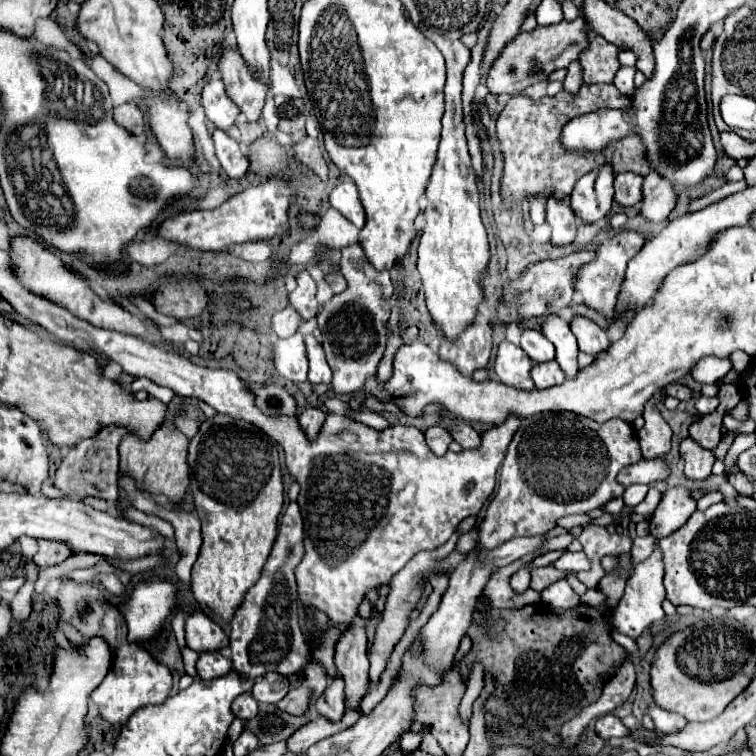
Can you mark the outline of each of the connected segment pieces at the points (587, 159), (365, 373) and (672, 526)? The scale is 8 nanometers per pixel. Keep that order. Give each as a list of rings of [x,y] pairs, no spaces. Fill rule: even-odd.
[[[582,84],[578,94],[560,92],[552,98],[540,100],[532,100],[528,96],[514,96],[496,120],[496,138],[500,142],[500,150],[504,156],[504,174],[500,180],[504,204],[512,206],[516,200],[536,194],[542,194],[546,198],[566,198],[570,196],[580,176],[600,166],[612,166],[616,174],[636,172],[640,176],[646,176],[650,172],[650,166],[644,158],[640,138],[636,136],[624,138],[622,142],[612,144],[612,148],[600,154],[570,154],[560,146],[560,130],[572,118],[600,108],[624,108],[628,104],[630,98],[620,94],[614,84]]]
[[[350,244],[342,248],[340,270],[348,282],[348,290],[332,296],[330,302],[324,304],[322,312],[318,314],[318,328],[324,334],[322,346],[326,352],[328,366],[334,374],[332,380],[334,392],[352,394],[354,390],[360,390],[366,384],[366,380],[372,378],[374,374],[380,384],[384,384],[386,378],[392,376],[392,358],[396,350],[402,346],[402,336],[398,324],[390,326],[390,336],[388,336],[392,296],[394,296],[390,274],[374,270],[368,258],[364,258],[364,250],[360,250],[360,244]],[[386,338],[388,338],[388,346],[386,346]]]
[[[674,486],[664,492],[652,520],[650,520],[650,532],[656,538],[664,538],[666,534],[676,532],[684,522],[690,518],[690,514],[696,510],[696,500],[692,498],[692,490],[686,486]]]

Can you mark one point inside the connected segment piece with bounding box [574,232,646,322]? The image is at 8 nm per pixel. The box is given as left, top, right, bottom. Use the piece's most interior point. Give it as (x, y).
(598, 282)

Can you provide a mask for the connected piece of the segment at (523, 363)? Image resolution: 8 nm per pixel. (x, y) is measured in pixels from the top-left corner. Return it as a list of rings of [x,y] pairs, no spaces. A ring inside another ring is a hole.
[[[502,340],[498,346],[498,354],[494,360],[494,374],[496,378],[512,388],[520,390],[532,390],[534,382],[530,378],[532,360],[524,350],[508,340]]]

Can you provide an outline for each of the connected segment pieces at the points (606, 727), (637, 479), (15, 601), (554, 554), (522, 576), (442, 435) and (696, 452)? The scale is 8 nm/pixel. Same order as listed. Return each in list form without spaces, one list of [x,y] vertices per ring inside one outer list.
[[[606,714],[606,716],[600,716],[596,720],[596,732],[602,740],[610,740],[610,738],[624,738],[630,734],[630,730],[620,722],[618,716],[614,714]]]
[[[644,458],[620,470],[618,480],[620,484],[630,486],[630,484],[654,484],[654,482],[666,480],[668,476],[670,476],[670,468],[662,458],[650,458],[650,460]]]
[[[28,564],[28,580],[18,590],[18,594],[12,598],[12,616],[16,620],[24,620],[32,610],[32,594],[34,594],[34,582],[36,582],[36,566]]]
[[[557,550],[557,551],[550,551],[544,555],[538,556],[533,561],[527,564],[527,568],[532,570],[538,567],[546,567],[550,564],[553,564],[561,555],[566,552],[567,550]]]
[[[526,568],[518,570],[516,574],[512,574],[510,586],[512,586],[514,590],[518,590],[518,592],[524,592],[524,590],[528,588],[528,572],[526,572]]]
[[[432,426],[424,432],[424,438],[428,442],[428,448],[436,454],[436,456],[444,456],[448,450],[448,444],[452,442],[452,436],[448,434],[448,430],[444,426]]]
[[[684,438],[680,444],[680,456],[684,460],[684,474],[690,480],[706,480],[712,474],[714,452],[702,448],[694,438]]]

